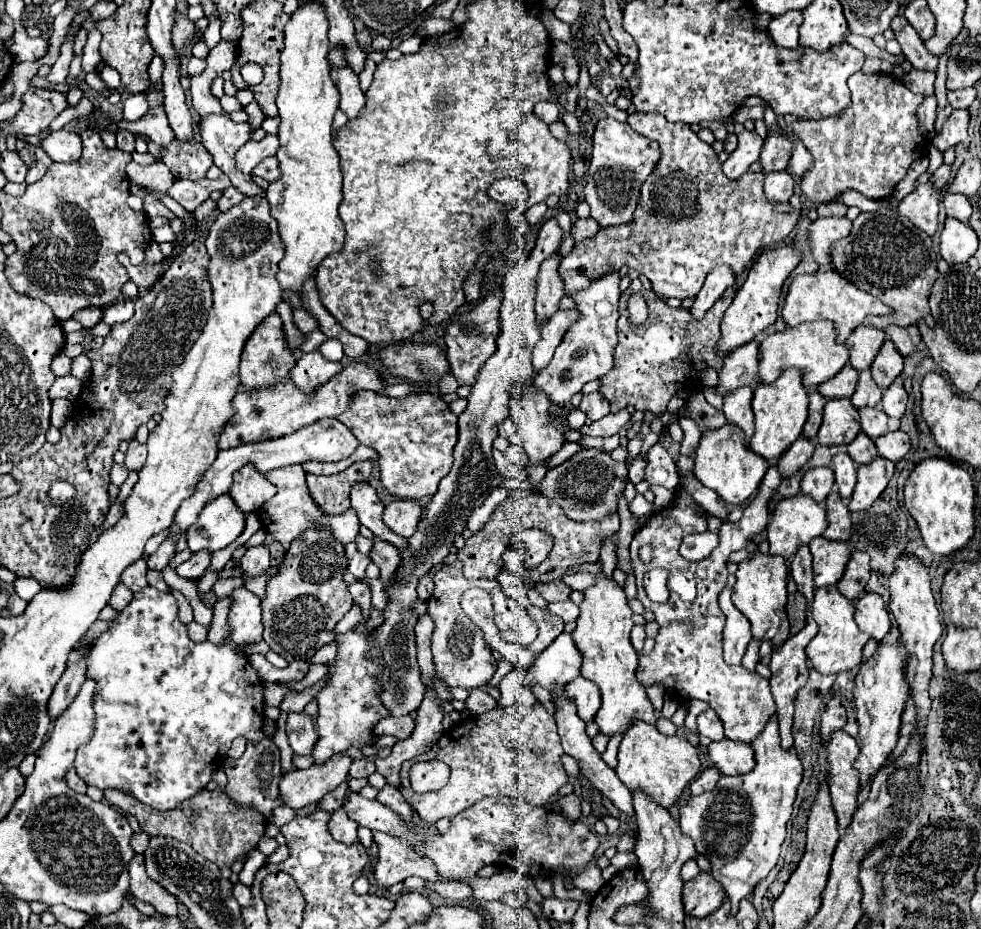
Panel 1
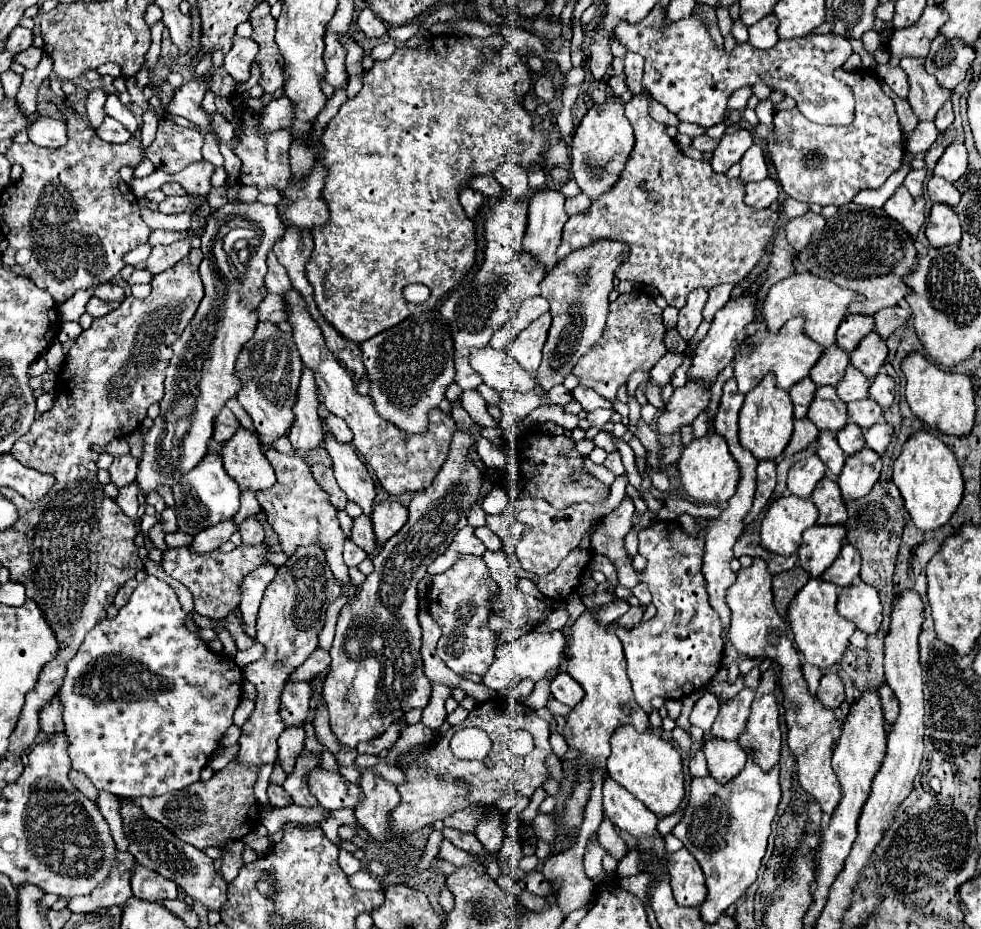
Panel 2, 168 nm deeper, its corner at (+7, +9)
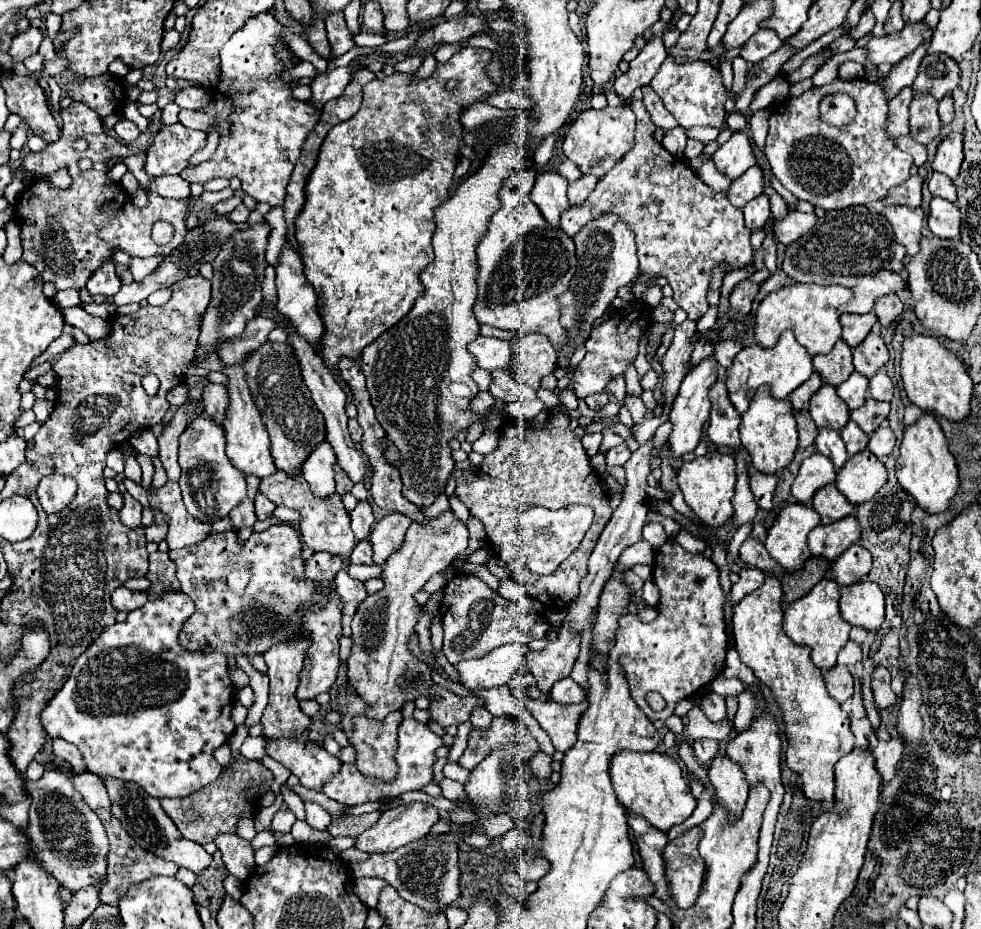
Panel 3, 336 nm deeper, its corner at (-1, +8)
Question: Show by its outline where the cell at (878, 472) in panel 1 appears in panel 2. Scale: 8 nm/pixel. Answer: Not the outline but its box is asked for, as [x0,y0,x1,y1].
[837,447,881,501]

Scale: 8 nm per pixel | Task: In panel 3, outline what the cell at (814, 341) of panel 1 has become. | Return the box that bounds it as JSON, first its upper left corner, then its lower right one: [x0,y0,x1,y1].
[727,330,815,414]

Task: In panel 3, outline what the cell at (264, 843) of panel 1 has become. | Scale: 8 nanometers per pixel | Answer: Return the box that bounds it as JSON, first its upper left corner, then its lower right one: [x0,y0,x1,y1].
[271,810,297,834]

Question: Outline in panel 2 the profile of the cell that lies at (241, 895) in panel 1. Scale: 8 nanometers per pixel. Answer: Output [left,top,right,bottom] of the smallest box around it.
[221,841,243,883]

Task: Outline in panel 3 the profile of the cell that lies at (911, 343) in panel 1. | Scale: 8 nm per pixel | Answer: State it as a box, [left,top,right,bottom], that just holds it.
[875,294,905,328]

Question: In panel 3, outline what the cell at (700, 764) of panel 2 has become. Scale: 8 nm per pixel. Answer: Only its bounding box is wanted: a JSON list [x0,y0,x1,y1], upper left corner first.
[693,740,719,764]

